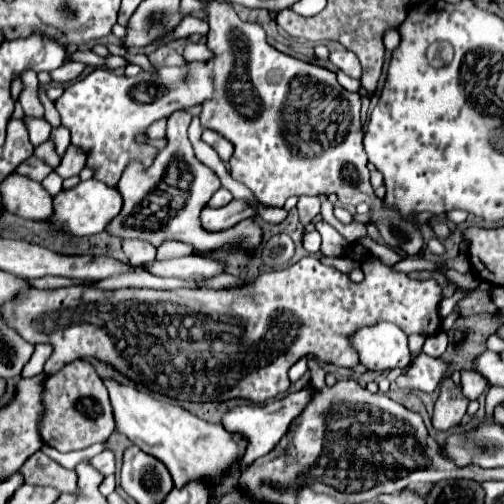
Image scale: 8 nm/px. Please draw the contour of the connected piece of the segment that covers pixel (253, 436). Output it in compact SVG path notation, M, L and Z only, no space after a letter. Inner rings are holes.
M302 389L298 393L290 393L286 397L282 397L280 401L272 401L272 403L264 403L264 405L238 405L230 411L226 411L222 415L222 427L226 431L234 431L238 435L244 435L244 439L248 441L248 447L246 447L246 453L240 457L240 463L236 463L234 467L244 467L244 465L250 465L254 463L258 457L264 457L268 451L274 449L274 445L282 439L282 435L288 431L288 425L300 415L300 411L304 411L308 399L312 395Z

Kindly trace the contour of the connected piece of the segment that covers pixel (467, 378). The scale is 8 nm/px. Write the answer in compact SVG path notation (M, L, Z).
M462 369L462 371L460 371L460 385L462 385L462 393L464 393L470 401L474 401L474 399L478 399L478 397L482 395L482 391L484 391L484 387L486 387L486 381L484 381L484 377L482 377L480 373Z

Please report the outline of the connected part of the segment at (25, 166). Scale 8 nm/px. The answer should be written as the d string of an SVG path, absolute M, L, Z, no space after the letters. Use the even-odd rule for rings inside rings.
M32 155L30 159L26 159L18 169L16 169L16 173L20 173L20 175L26 175L26 177L30 177L30 179L34 179L34 181L42 181L46 175L50 175L54 171L54 167L50 167L48 163L44 163L42 159L38 159L36 155Z

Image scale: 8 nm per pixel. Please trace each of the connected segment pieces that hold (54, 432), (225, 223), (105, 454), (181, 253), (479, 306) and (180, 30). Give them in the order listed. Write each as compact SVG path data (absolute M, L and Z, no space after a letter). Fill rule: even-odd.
M86 359L72 361L60 371L46 377L42 391L44 415L40 419L40 437L46 445L66 451L80 451L94 443L106 441L114 431L114 417L108 391L102 379L96 375L94 367ZM91 399L91 400L90 400Z
M232 199L228 205L218 207L218 209L206 207L202 211L202 225L204 225L206 231L222 231L222 229L234 227L242 219L256 217L256 215L258 215L258 211L256 211L256 207L250 201Z
M104 450L89 461L102 475L114 475L116 471L116 459L112 451Z
M166 241L158 247L158 259L174 259L174 257L186 257L190 255L194 249L190 245L184 245L180 241Z
M478 290L471 291L464 299L458 302L457 306L460 308L463 317L482 312L493 313L497 310L488 292Z
M186 15L181 21L180 25L166 35L162 39L156 40L153 45L159 46L168 42L175 41L180 38L187 38L188 36L199 34L206 36L209 31L209 24L204 19L195 18L192 15Z

